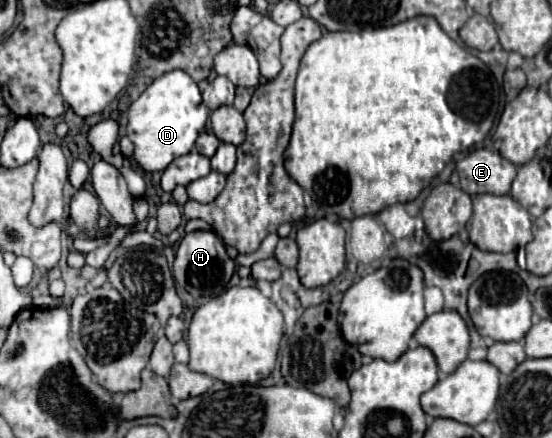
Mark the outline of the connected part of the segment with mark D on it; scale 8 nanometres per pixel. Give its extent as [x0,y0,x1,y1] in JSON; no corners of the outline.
[127,71,209,171]

